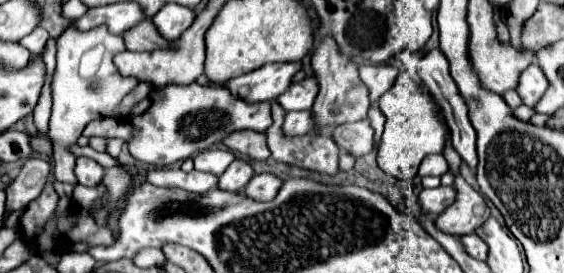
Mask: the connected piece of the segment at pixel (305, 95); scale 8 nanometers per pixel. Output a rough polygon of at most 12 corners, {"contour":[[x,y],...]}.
{"contour":[[319,80],[293,82],[277,102],[287,110],[311,110]]}

